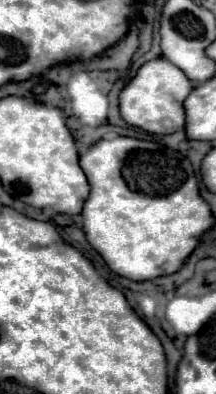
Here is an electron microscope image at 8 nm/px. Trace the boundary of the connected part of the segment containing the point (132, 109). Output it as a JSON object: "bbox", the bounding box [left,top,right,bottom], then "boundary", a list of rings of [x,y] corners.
{"bbox":[119,58,195,134],"boundary":[[[165,58],[151,60],[143,64],[137,72],[137,76],[125,86],[125,90],[119,94],[119,110],[123,120],[129,126],[143,128],[151,134],[173,134],[183,130],[183,100],[187,98],[187,92],[195,88],[175,64],[171,64]]]}

